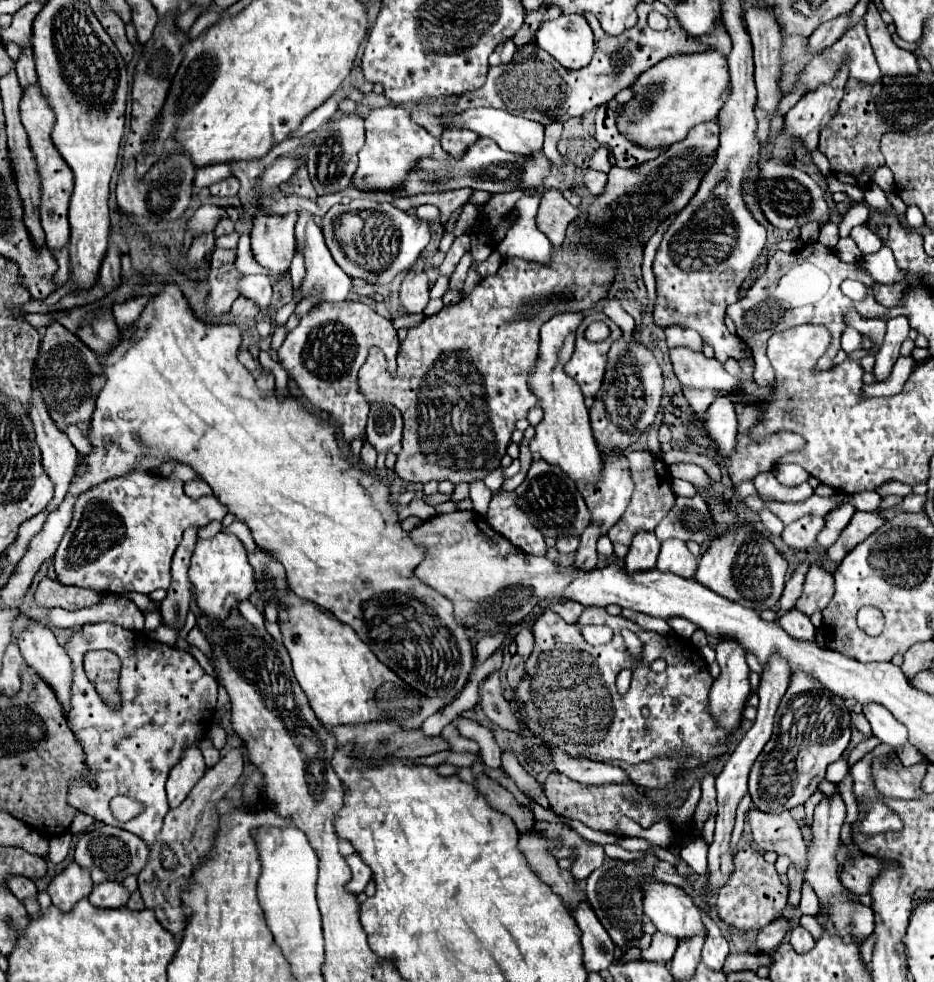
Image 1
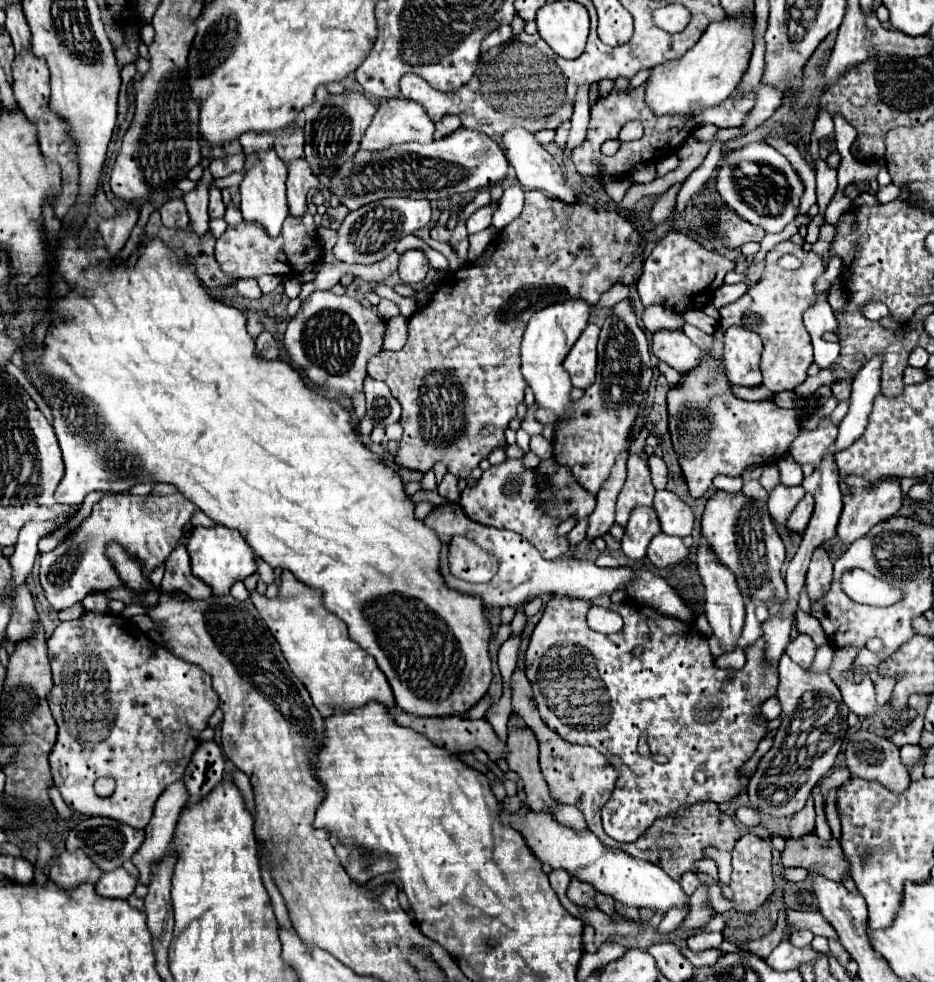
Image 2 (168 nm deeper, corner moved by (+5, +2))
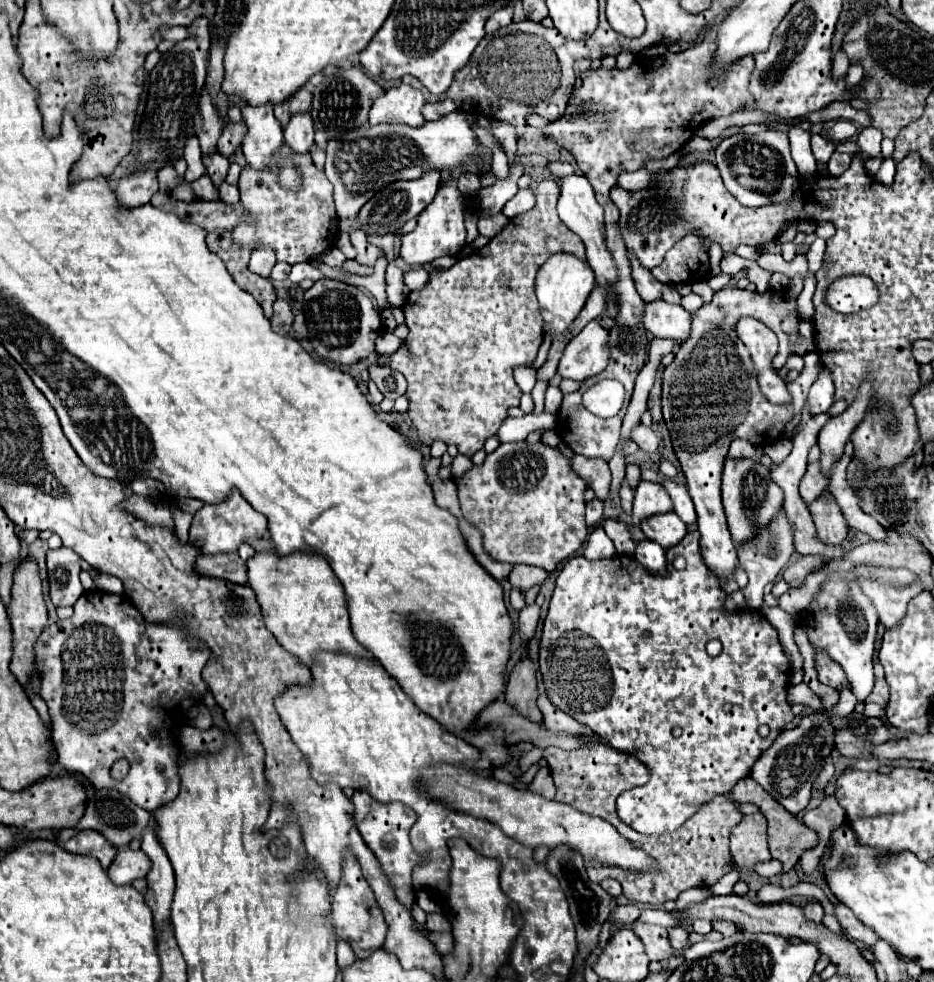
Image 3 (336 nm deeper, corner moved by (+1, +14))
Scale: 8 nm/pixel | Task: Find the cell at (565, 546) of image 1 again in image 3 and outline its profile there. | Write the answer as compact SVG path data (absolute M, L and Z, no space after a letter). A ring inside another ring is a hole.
M592 499L592 501L586 503L586 525L594 527L600 521L602 521L602 501Z

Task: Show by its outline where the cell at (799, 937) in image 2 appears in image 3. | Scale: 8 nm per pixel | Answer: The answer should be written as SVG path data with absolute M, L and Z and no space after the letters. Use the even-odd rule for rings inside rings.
M808 903L808 905L804 907L804 913L806 913L806 917L810 917L810 921L814 921L814 923L822 923L824 909L822 909L820 903Z

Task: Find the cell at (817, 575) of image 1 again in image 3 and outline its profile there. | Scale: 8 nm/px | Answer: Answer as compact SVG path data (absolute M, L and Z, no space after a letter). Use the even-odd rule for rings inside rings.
M818 497L812 505L810 505L810 513L818 531L818 537L822 543L826 545L840 545L846 539L848 533L848 525L840 513L840 507L836 505L836 501L826 501L822 497Z

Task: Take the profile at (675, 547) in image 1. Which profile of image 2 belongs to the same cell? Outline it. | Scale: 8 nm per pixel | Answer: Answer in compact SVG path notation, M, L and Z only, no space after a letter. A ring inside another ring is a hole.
M658 533L648 545L648 559L658 569L672 569L688 559L688 547L680 537Z

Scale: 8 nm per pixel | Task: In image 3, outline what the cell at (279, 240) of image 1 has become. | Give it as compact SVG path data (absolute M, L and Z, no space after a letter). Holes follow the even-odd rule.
M242 103L240 107L242 107L246 127L248 127L248 133L242 141L246 163L258 171L266 169L274 153L278 153L280 147L284 145L282 127L272 113L272 105L250 107Z

